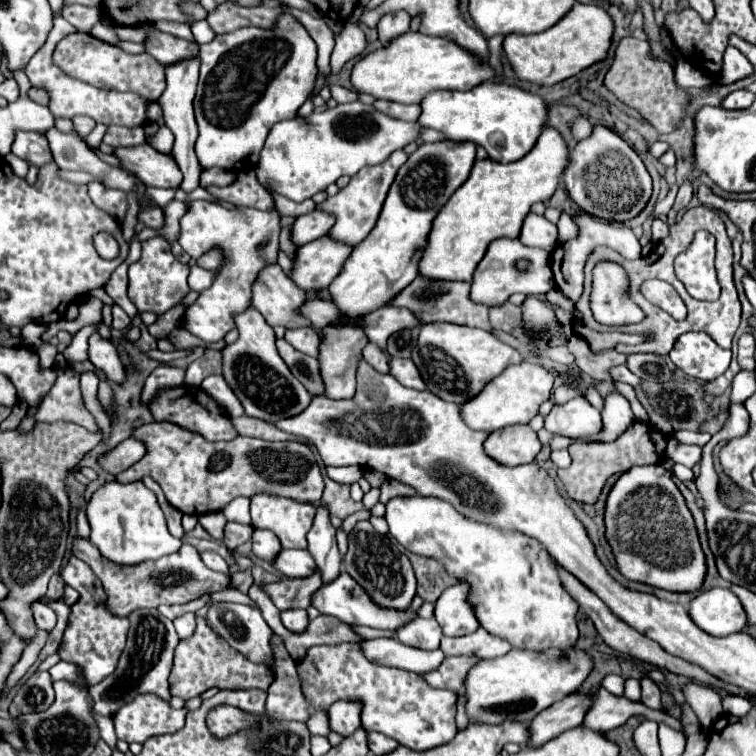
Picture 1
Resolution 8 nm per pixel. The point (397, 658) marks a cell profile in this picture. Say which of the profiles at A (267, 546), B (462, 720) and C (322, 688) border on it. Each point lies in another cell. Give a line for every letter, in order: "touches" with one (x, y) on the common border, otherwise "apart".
A: apart
B: apart
C: touches (385, 664)

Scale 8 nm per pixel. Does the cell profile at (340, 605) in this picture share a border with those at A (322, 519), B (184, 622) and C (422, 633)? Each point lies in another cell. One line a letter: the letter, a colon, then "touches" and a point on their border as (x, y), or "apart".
A: touches (332, 579)
B: apart
C: touches (406, 624)

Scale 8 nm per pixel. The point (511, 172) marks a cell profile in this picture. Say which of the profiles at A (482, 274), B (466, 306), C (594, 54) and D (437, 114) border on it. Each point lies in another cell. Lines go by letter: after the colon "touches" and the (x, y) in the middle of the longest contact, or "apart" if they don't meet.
A: touches (486, 250)
B: touches (443, 280)
C: apart
D: touches (522, 156)

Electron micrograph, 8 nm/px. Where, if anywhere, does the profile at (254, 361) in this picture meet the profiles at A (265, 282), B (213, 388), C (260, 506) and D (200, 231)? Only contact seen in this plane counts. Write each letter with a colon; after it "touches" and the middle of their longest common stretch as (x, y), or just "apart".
A: touches (262, 315)
B: touches (233, 393)
C: apart
D: touches (237, 313)

